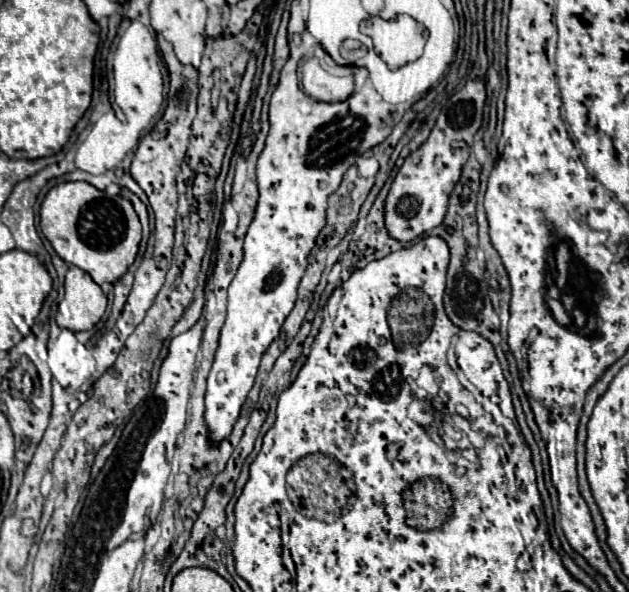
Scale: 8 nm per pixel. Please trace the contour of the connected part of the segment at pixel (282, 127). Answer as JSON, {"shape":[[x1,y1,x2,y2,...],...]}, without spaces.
{"shape":[[281,75,279,79,279,85,277,89,273,91,271,95,271,103,269,103,269,135,267,135,267,141,265,141,265,147,259,155,259,161,257,161,257,185,259,185,259,205,257,205,257,211,255,211,255,219,253,223,249,225,249,231,245,235,245,257,229,285,229,305,227,305,227,321,221,329,221,339,219,339,219,347,217,347,217,353,215,353,215,361,213,361,213,367,209,371,209,377,207,377,207,393,205,393,205,425,209,429,209,439,217,445,217,441,223,441,225,437,229,437,235,421,239,419,239,411,247,399,247,393,251,391,253,387,253,381,255,381,255,375,257,375,257,369,259,369,259,361,263,357,263,353,269,349,271,341,279,335,281,327,283,327,283,321,285,317,291,313,293,305,295,305,295,299,297,299,297,287,299,287,299,281,305,273,305,267,307,267,307,255,309,251,313,249,315,245,315,239,319,235,319,231,325,227,325,209,327,209,327,197,337,191,339,183,341,183,341,177,343,173,357,161,357,157,361,157,359,153,365,153,369,151,371,147,383,143,389,133,393,131,395,127,395,119,393,119,393,113,381,113,381,109,369,109,369,85,371,81,365,81,365,85,355,91,347,101,341,101,341,103,323,103,323,101,315,101,311,99,309,95,305,95,301,89,299,89,299,83,297,83,297,75]]}

